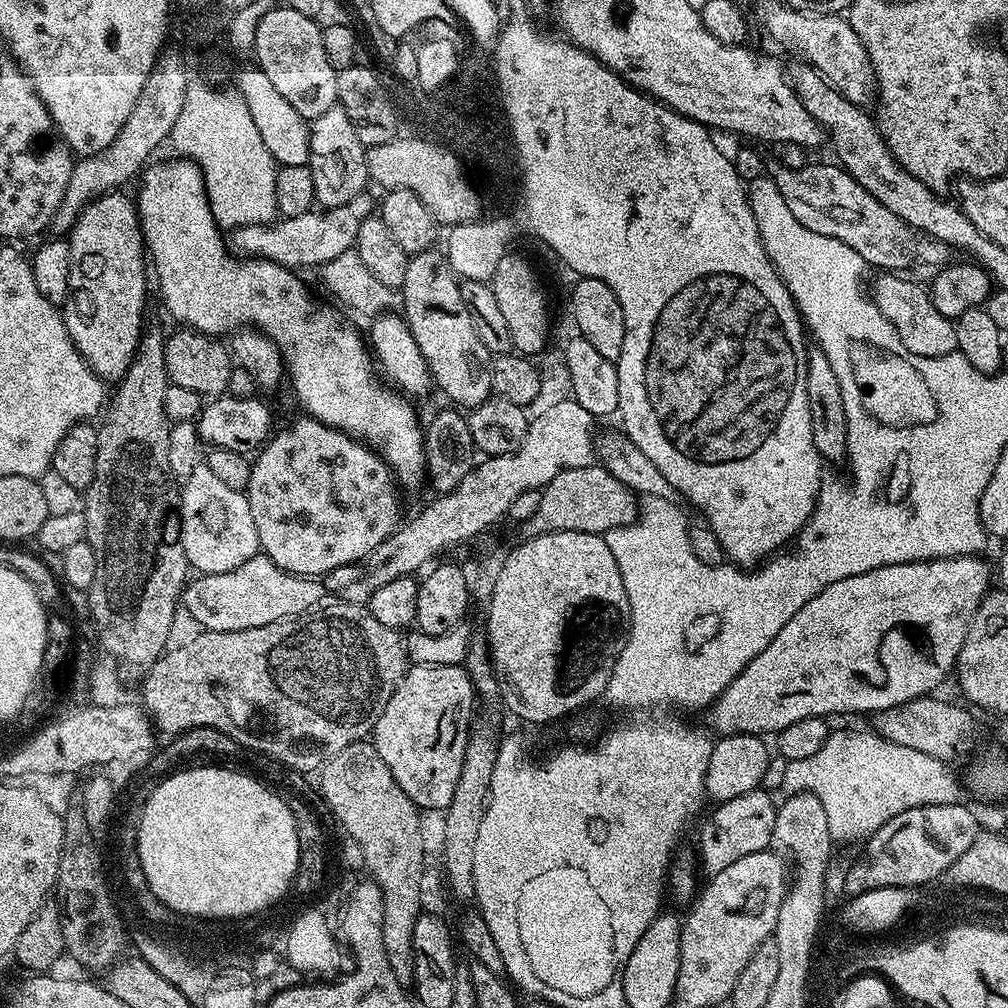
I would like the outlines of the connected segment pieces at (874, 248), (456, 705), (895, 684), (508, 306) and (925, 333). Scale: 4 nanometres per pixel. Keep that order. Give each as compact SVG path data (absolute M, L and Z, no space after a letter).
M807 162L801 169L777 167L774 179L778 186L778 194L789 208L790 214L806 226L806 230L814 230L814 234L826 234L826 238L838 238L838 242L846 242L854 254L864 259L865 265L872 264L876 270L904 270L916 259L924 264L944 266L949 263L950 249L948 245L932 240L929 236L918 234L898 214L890 214L878 198L868 193L847 170L839 163L813 164Z
M412 664L404 673L402 682L398 682L390 702L386 702L386 710L382 710L370 733L370 743L378 750L378 758L382 758L386 766L390 766L394 782L398 782L402 790L406 790L417 808L443 810L450 806L450 798L454 798L454 790L457 789L458 778L462 774L466 746L473 727L472 707L476 703L476 687L472 685L468 671L461 665L424 664Z
M979 555L950 556L946 560L929 560L927 562L915 560L912 564L891 564L875 568L866 574L842 578L842 582L834 582L830 586L826 586L826 590L822 590L822 594L810 598L810 602L806 602L806 606L802 606L802 610L798 610L798 614L794 614L794 618L790 618L790 622L786 622L786 626L782 626L782 630L778 630L778 638L774 638L774 642L770 642L770 646L766 646L766 650L762 650L762 654L758 654L758 658L750 661L746 670L742 670L742 674L738 674L738 678L734 678L734 682L730 682L730 686L726 686L723 694L711 705L712 724L717 728L717 733L720 736L763 737L764 732L769 732L769 734L781 732L786 730L786 726L798 722L801 718L810 718L811 716L833 718L832 716L840 716L843 712L875 714L882 710L890 710L890 706L898 706L902 702L910 702L919 696L935 693L936 687L947 676L949 679L950 673L955 669L956 659L962 650L962 642L966 638L966 630L970 626L982 598L987 596L990 591L988 568L980 559Z
M505 254L493 270L490 283L502 318L506 318L513 349L525 357L535 357L535 352L542 351L548 344L548 296L539 274L526 257Z
M880 274L876 280L876 289L871 289L870 298L886 314L886 322L898 330L898 338L910 354L918 354L922 358L938 358L957 351L956 325L938 310L934 310L934 302L928 296L928 288L919 288L912 280L903 280L900 274Z

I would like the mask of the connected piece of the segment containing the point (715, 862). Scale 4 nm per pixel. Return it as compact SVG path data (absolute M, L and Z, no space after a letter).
M758 787L713 807L716 809L709 814L708 821L700 832L700 852L704 855L705 873L726 870L730 862L738 862L738 858L746 858L746 854L763 852L771 845L778 804L775 799L772 801L770 793L764 791L763 787Z

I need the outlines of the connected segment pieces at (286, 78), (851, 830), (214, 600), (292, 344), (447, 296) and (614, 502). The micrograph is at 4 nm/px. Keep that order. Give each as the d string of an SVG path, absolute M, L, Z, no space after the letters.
M272 6L258 22L257 33L253 36L251 55L256 55L255 67L270 78L270 83L298 114L311 122L326 110L337 107L337 68L330 66L326 50L322 47L322 28L313 17L293 8Z
M835 729L817 753L783 765L784 790L790 794L808 791L818 798L825 807L834 842L867 838L890 818L910 808L958 804L965 799L965 787L947 761L931 758L920 750L900 746L867 731Z
M258 554L226 574L200 574L189 579L182 597L182 608L200 623L201 629L209 632L250 630L254 626L266 626L270 622L303 616L313 611L317 607L316 599L320 596L320 584L321 581L315 576L295 576L282 570L282 566L276 566L270 557Z
M171 159L161 164L149 163L138 180L140 193L134 196L136 214L140 217L140 232L144 236L151 267L152 264L156 267L156 276L160 279L160 296L164 299L165 310L180 323L177 325L194 332L204 332L208 336L224 338L241 328L250 328L268 336L280 348L287 379L292 379L292 392L307 415L326 426L342 430L356 440L364 441L369 448L379 452L401 489L416 488L420 483L423 485L426 473L422 420L420 424L409 397L385 386L378 379L374 371L374 357L362 332L348 324L340 324L340 316L334 309L316 304L315 298L308 293L307 286L296 277L299 275L293 269L275 264L273 260L237 258L233 255L226 243L225 233L210 210L200 167L193 160Z
M436 251L409 255L402 289L402 319L408 324L414 342L418 342L418 350L422 350L433 385L440 387L453 405L471 410L493 395L489 369L480 365L480 356L487 357L489 351L482 338L478 338L478 330L474 330L466 302L462 302L461 281L449 268L445 253Z
M599 463L585 468L562 470L549 484L539 489L542 502L538 510L523 521L524 536L531 538L551 532L581 532L603 536L604 533L634 523L638 519L638 496Z

